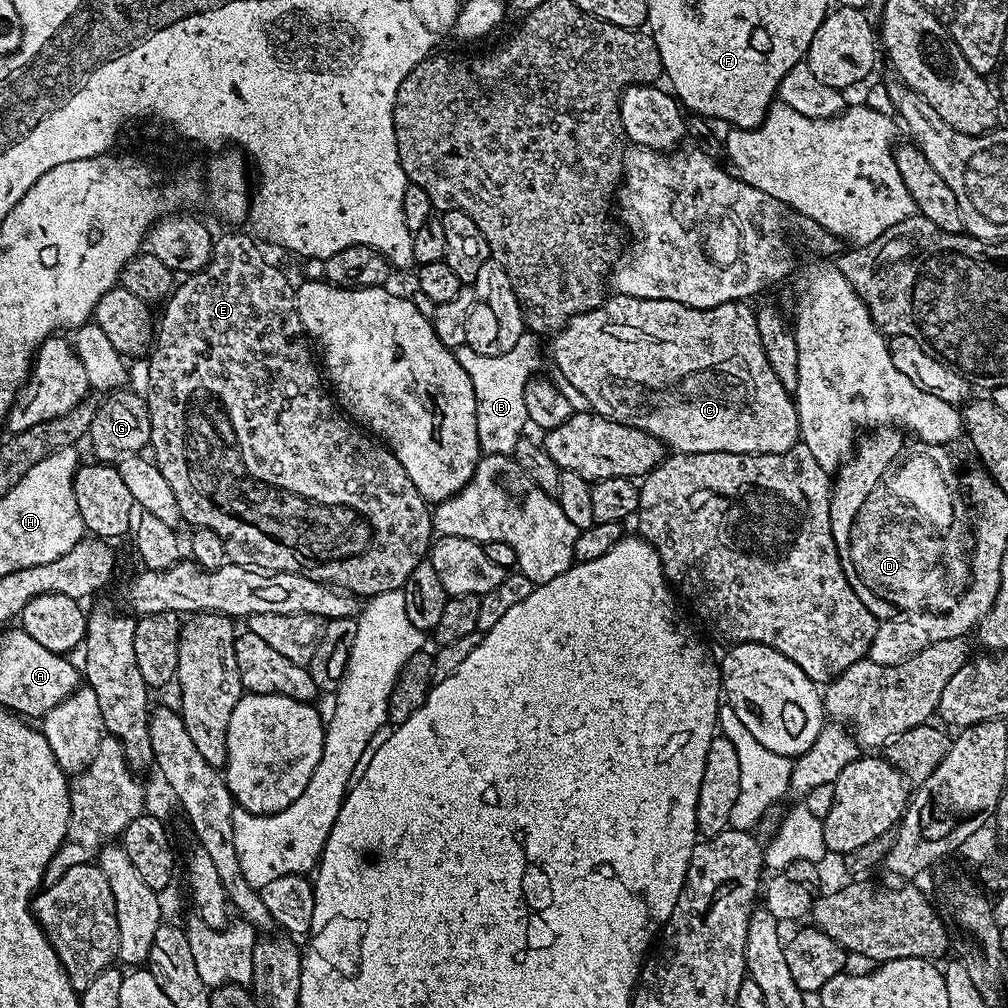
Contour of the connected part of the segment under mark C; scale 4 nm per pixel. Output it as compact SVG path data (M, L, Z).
M612 294L594 310L570 318L568 323L551 337L551 340L552 360L556 363L557 370L564 375L563 383L571 391L586 398L591 411L597 412L599 416L610 418L614 422L622 422L626 426L646 430L654 438L663 442L673 453L722 451L734 454L782 454L800 440L796 401L793 393L782 386L782 382L778 380L777 374L774 374L770 362L767 361L766 350L762 348L762 340L759 338L756 325L756 314L751 303L731 300L713 308L688 308L685 304L678 302Z

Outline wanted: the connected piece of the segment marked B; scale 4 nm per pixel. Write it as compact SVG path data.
M525 330L518 338L514 350L501 356L478 354L478 350L467 346L455 349L462 370L466 370L470 378L470 386L474 386L481 453L489 456L512 456L518 442L525 435L524 424L529 423L526 414L526 386L530 379L528 356L535 354L536 340L537 333Z

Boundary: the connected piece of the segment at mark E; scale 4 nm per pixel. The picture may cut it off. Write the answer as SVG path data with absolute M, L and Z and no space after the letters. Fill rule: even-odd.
M228 230L225 236L217 235L212 241L212 257L208 259L206 267L185 275L172 289L171 295L163 305L164 317L161 320L159 317L158 327L154 332L154 343L146 360L148 363L146 399L152 431L151 459L156 461L158 470L162 470L162 478L170 482L170 490L174 490L174 498L178 498L181 517L185 521L189 520L192 526L214 530L214 534L218 534L218 538L224 543L224 555L231 563L243 568L255 565L257 569L266 572L300 572L306 578L314 578L323 584L330 584L334 588L339 588L341 592L347 592L357 598L371 598L386 591L403 589L406 578L410 578L414 566L421 564L429 555L434 543L429 501L425 500L422 494L418 494L418 486L410 482L410 474L402 470L402 462L398 462L396 455L383 443L377 442L371 435L361 431L338 407L337 401L330 395L322 379L310 337L302 326L302 318L298 314L296 305L296 288L284 277L282 269L275 268L260 253L259 246L261 247L251 235L243 236L240 230ZM236 460L244 463L245 470L254 479L261 480L272 488L281 488L292 496L301 496L304 500L325 504L328 508L236 508Z

